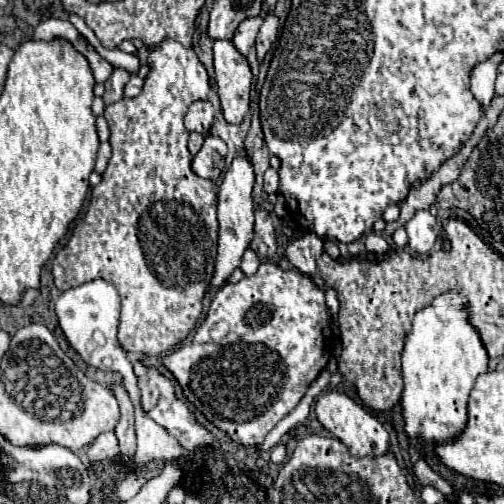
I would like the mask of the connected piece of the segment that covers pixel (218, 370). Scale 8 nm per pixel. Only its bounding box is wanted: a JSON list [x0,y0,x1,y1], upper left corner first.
[164,263,332,445]

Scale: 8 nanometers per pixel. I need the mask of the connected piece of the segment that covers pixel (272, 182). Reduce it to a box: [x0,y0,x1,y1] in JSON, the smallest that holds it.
[264,167,278,195]

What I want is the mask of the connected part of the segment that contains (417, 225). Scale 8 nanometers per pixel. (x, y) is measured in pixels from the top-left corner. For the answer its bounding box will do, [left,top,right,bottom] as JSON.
[404,211,440,255]

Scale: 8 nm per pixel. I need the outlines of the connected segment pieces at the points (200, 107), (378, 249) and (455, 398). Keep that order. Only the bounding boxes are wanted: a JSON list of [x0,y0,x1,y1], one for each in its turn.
[[186,101,214,135],[366,233,388,253],[402,291,488,443]]

